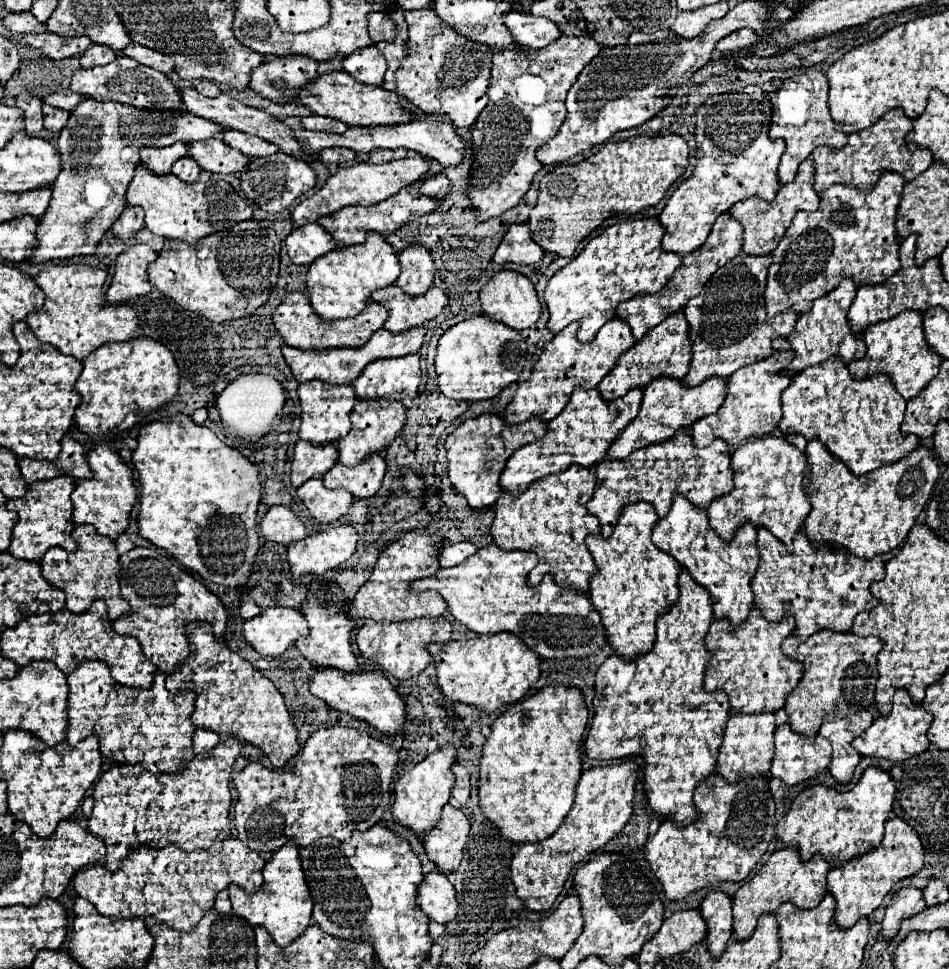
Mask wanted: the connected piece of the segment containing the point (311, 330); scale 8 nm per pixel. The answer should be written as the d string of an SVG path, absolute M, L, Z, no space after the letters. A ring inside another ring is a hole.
M290 293L274 313L274 327L280 333L280 337L286 341L286 345L296 349L334 349L334 347L362 347L374 331L384 327L384 321L388 317L388 309L380 303L370 303L360 315L352 319L338 319L338 321L324 321L318 319L314 309L308 303L308 297L304 293Z

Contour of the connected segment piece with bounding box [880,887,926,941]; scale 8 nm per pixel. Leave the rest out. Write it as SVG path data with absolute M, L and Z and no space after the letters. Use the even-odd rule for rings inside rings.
M916 887L900 889L892 895L890 905L886 907L886 915L882 921L882 937L886 941L892 941L900 929L900 921L914 917L926 909L926 903L922 901L922 891Z

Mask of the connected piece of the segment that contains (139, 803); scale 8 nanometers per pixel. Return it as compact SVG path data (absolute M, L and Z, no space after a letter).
M230 737L206 755L196 755L194 761L176 775L154 775L144 769L144 765L114 765L106 771L94 785L94 809L88 819L88 831L106 845L106 861L102 867L118 871L130 861L130 853L138 853L138 849L176 845L186 853L196 849L212 851L228 839L228 811L232 801L230 773L240 749L242 743Z

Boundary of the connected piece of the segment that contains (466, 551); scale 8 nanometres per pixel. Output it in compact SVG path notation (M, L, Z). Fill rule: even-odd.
M462 541L462 543L456 543L456 545L444 547L442 553L438 555L438 563L440 563L440 567L454 567L474 553L476 553L476 547L468 541Z

